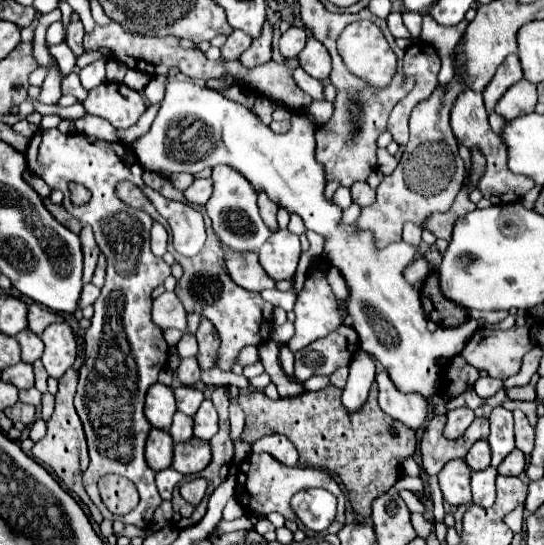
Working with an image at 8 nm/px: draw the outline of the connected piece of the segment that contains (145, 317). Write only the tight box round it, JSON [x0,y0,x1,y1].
[25,129,171,529]

